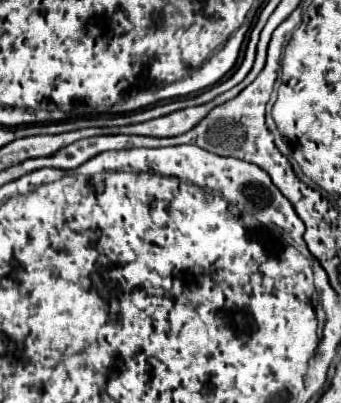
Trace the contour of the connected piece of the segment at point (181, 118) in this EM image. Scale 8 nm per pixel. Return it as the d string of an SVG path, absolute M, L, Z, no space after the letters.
M232 88L230 92L224 92L222 96L216 96L210 104L204 106L194 106L194 108L186 108L186 110L178 110L160 118L154 118L150 122L142 122L142 124L132 124L132 126L120 126L118 134L140 134L140 136L178 136L184 134L188 130L192 130L212 108L216 108L218 104L224 104L228 100L232 100L234 96L238 96L242 92L242 88Z

